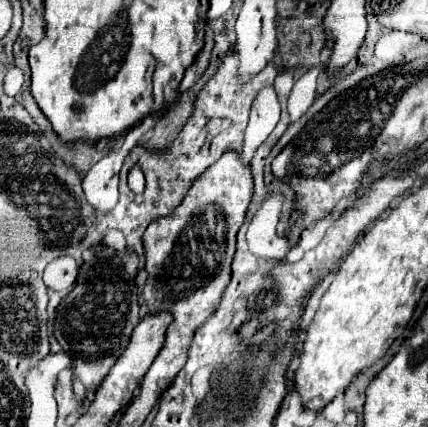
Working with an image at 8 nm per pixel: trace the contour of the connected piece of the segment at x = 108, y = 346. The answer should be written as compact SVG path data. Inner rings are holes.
M98 246L94 250L94 258L90 262L82 262L72 292L58 306L54 336L62 350L72 358L74 378L84 384L84 408L92 404L90 396L102 384L114 362L122 356L134 326L142 318L142 288L136 284L136 274L136 252L118 252L108 246Z

